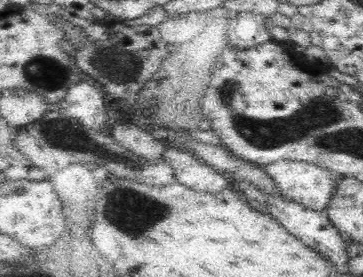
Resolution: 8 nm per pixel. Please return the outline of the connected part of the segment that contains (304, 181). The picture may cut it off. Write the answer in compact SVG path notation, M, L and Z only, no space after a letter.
M295 160L273 162L263 167L285 197L318 211L325 211L335 190L335 180L341 177L322 166Z

